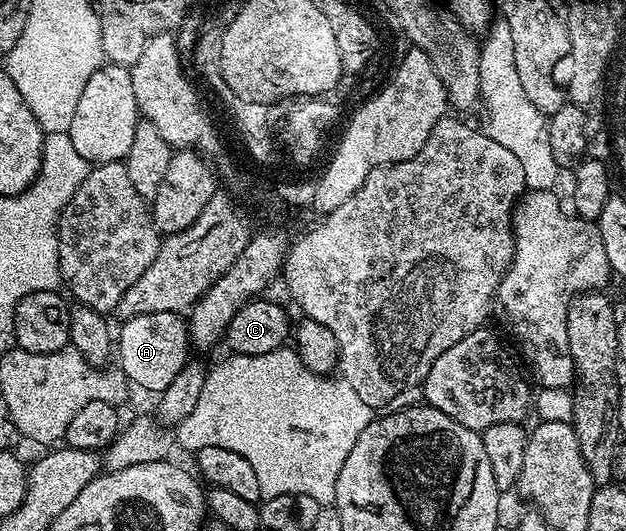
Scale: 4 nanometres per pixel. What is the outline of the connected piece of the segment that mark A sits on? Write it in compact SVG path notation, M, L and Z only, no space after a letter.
M143 313L139 317L131 317L120 324L121 332L115 335L115 359L134 388L142 387L145 391L162 393L171 381L185 369L190 358L189 324L178 313Z

